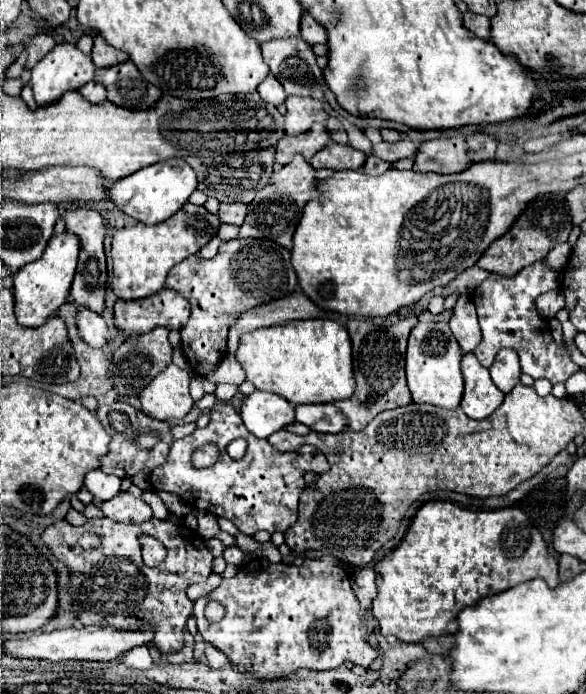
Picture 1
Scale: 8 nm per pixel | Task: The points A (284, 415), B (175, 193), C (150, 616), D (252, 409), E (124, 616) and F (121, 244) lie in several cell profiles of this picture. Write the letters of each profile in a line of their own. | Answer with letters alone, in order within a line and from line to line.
A D
B
C E
F

